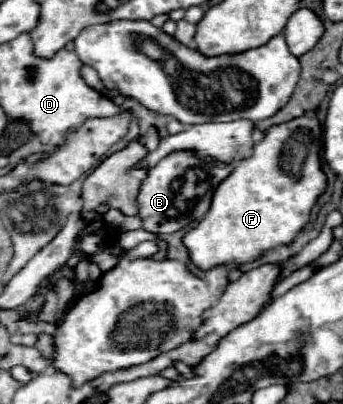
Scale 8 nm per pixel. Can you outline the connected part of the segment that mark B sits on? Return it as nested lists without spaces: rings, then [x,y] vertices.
[[[189,151],[171,153],[163,161],[159,161],[153,169],[147,171],[143,183],[139,185],[137,195],[137,207],[139,217],[143,221],[143,229],[155,235],[169,235],[175,231],[181,231],[195,221],[201,221],[203,215],[211,207],[213,199],[213,187],[217,189],[219,183],[231,173],[233,167],[215,167]]]

